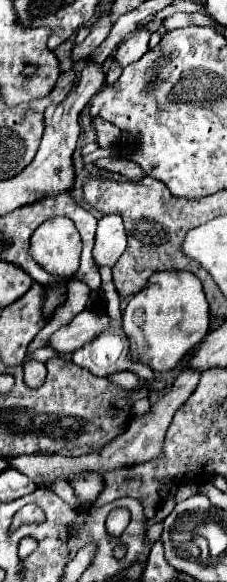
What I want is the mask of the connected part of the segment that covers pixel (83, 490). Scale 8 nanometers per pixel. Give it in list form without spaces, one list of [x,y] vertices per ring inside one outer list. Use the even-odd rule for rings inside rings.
[[[83,477],[83,481],[71,481],[71,487],[75,489],[79,499],[93,503],[99,497],[99,493],[103,491],[103,479],[101,477]]]

